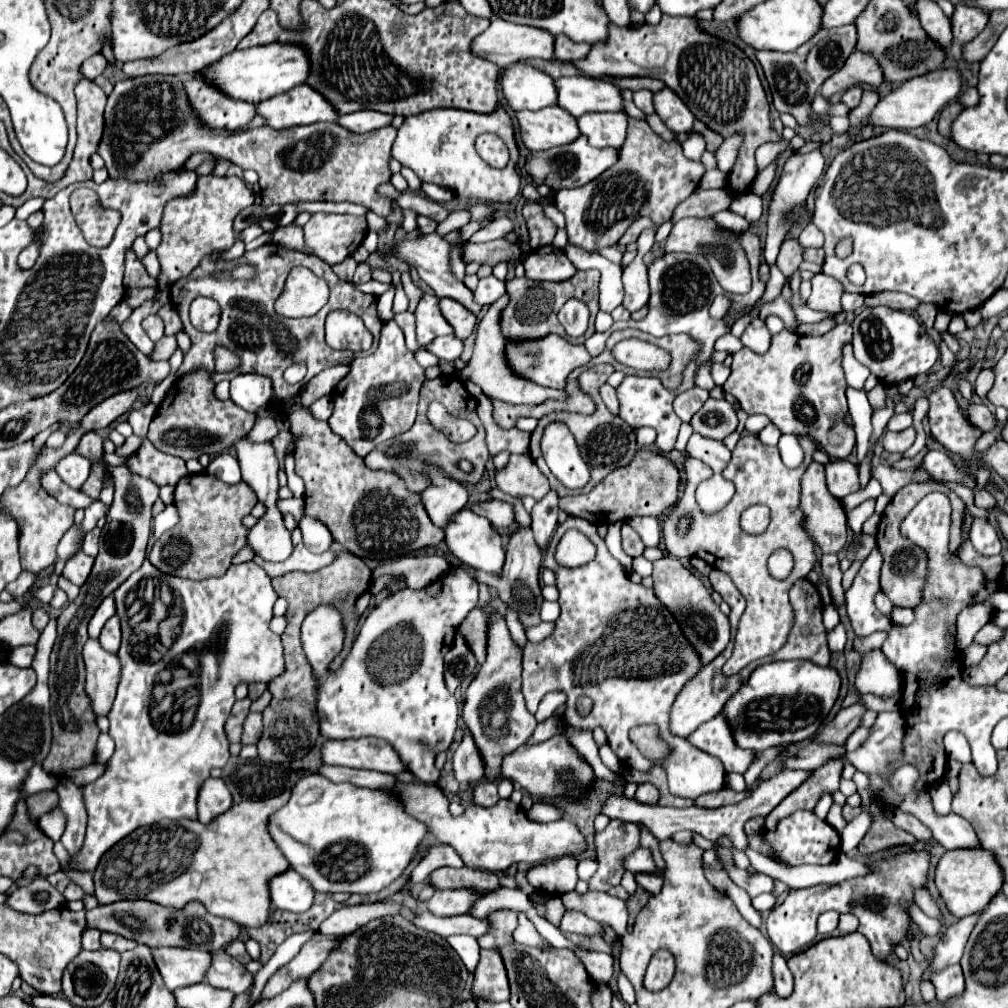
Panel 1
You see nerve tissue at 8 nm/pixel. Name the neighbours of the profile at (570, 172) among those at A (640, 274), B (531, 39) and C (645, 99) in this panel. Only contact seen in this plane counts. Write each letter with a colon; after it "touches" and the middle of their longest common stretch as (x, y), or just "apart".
A: apart
B: apart
C: apart

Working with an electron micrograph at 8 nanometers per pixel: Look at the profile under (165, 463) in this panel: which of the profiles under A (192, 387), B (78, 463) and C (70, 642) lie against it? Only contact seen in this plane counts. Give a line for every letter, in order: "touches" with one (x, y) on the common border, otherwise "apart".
A: touches (164, 452)
B: apart
C: touches (142, 475)

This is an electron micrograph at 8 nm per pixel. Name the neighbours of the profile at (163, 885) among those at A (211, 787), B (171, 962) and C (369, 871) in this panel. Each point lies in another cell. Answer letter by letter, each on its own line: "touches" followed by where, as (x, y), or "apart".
A: touches (216, 816)
B: apart
C: touches (272, 836)

